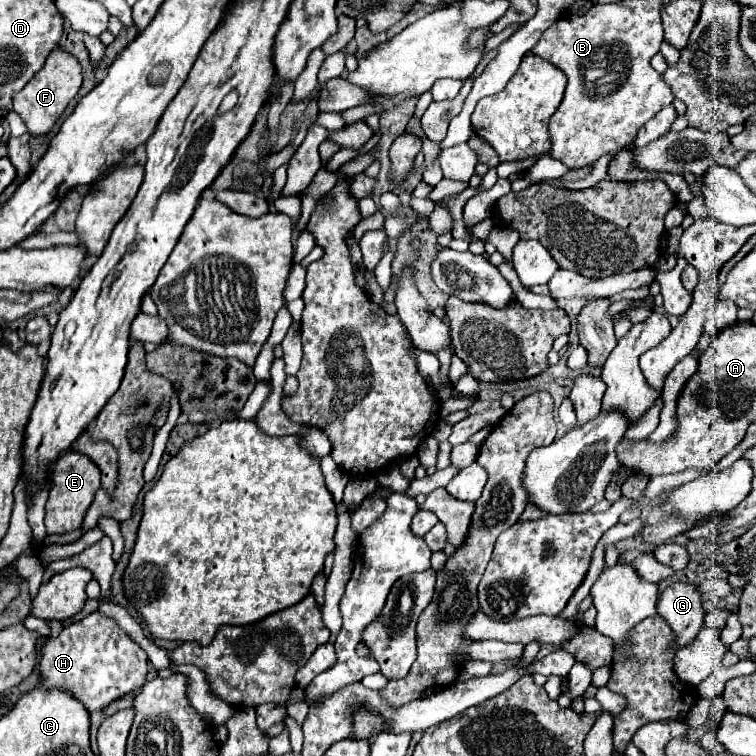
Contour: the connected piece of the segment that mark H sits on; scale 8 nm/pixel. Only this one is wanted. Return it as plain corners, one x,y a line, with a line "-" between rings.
93,612
79,622
65,626
57,636
49,636
41,648
39,660
41,684
45,688
59,688
69,692
71,696
81,700
89,712
101,712
121,696
141,690
141,686
147,682
145,678
147,678
147,654
113,620
101,616
99,612

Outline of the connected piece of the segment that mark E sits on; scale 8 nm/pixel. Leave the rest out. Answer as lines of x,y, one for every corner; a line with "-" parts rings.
69,450
63,456
59,456
57,464
53,464
53,486
49,490
49,500
45,506
47,534
67,534
71,530
77,530
99,486
101,486
101,472
91,462
89,456
79,454
75,450

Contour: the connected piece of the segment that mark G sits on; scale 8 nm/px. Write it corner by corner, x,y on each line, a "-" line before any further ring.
687,582
667,586
659,596
659,616
673,628
679,648
691,644
703,628
703,592
699,592
695,584

